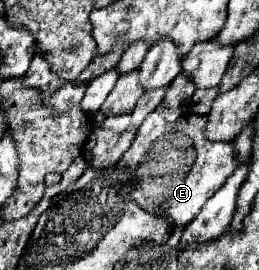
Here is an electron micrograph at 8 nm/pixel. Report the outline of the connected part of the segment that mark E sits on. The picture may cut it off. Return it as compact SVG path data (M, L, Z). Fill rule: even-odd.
M183 115L171 125L153 127L149 119L145 119L119 163L131 169L131 179L137 185L133 199L137 199L143 209L169 217L175 227L191 223L207 197L211 197L235 171L235 165L239 165L235 141L207 141L205 127L207 115Z

